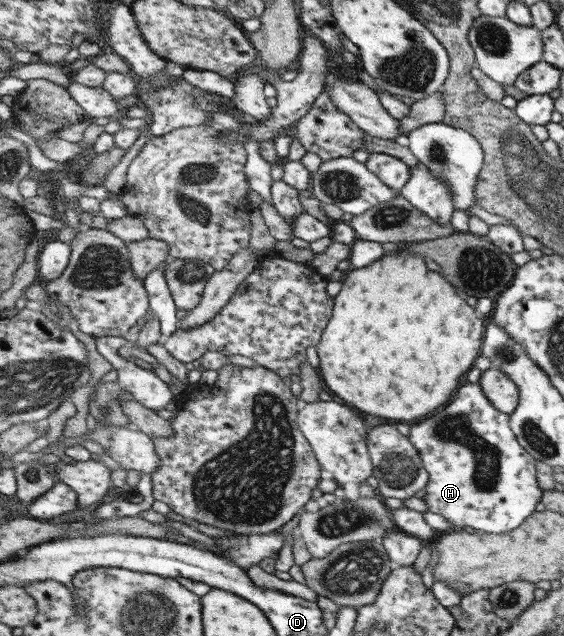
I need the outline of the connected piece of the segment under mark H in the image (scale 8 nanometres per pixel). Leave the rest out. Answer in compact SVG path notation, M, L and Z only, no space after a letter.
M465 382L464 385L460 384L456 395L452 395L452 403L444 405L440 411L436 409L432 415L426 415L426 419L422 419L418 425L410 425L408 429L408 441L413 445L413 448L417 451L418 458L422 461L422 468L427 471L427 482L425 483L424 496L422 501L427 505L427 511L430 513L436 513L440 517L444 517L448 523L451 523L453 527L472 527L472 529L478 532L489 533L504 533L518 527L532 512L536 503L541 501L541 492L535 478L536 467L535 460L524 451L523 447L516 441L512 430L508 427L508 416L506 413L498 411L492 404L484 397L480 386L475 383Z

